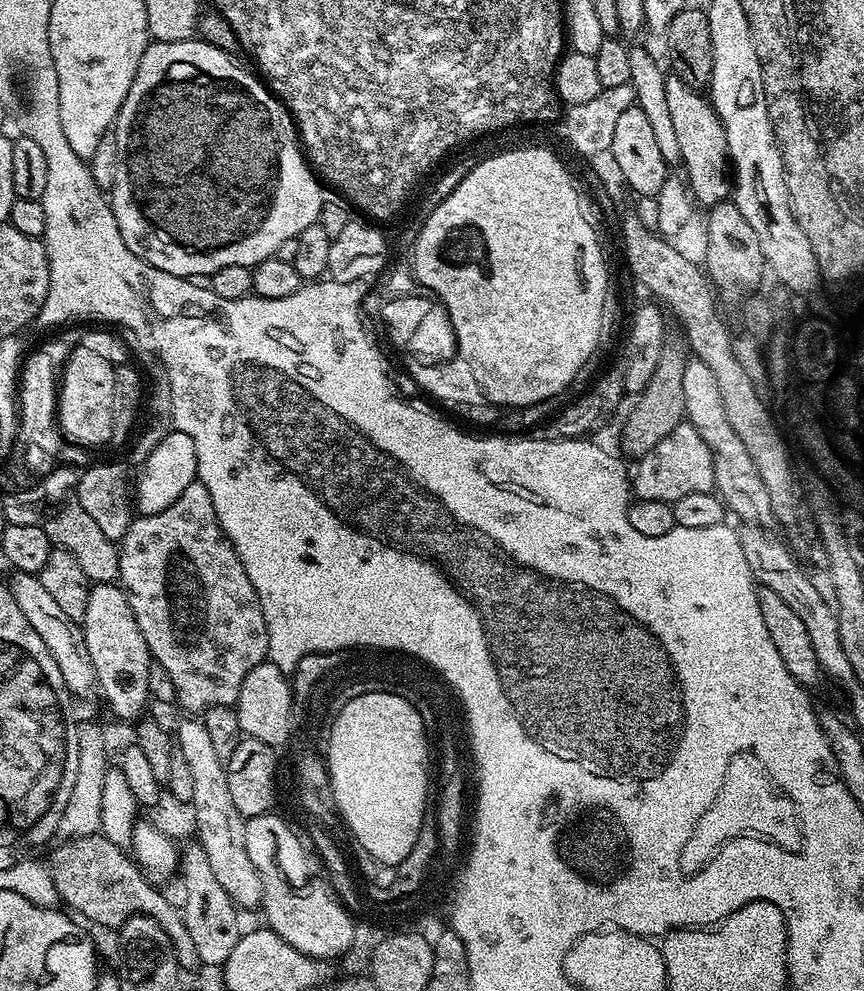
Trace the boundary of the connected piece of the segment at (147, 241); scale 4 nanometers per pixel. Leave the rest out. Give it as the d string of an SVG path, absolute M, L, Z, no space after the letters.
M199 38L169 44L149 43L142 54L142 62L138 62L138 74L134 74L134 82L116 116L114 135L118 146L118 170L114 170L114 186L110 189L112 213L118 222L118 230L122 230L122 242L126 242L126 246L134 250L138 258L158 270L166 270L166 274L210 278L222 270L222 266L246 266L253 269L257 264L275 256L282 242L296 238L302 234L302 230L306 230L306 226L321 219L320 211L324 208L321 181L302 151L296 125L288 109L255 75L252 77L236 63L233 57L222 54L222 50L214 50L214 46Z

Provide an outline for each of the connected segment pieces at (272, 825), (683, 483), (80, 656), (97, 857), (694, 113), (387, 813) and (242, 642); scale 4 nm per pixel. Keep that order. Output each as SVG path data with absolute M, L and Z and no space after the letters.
M280 814L247 817L246 854L250 854L250 862L254 862L258 878L262 878L262 913L268 919L267 927L294 946L294 950L316 960L331 961L332 956L342 955L358 940L358 924L356 928L349 910L327 887L319 888L304 877L311 874L312 868L308 865L308 852L295 831Z
M687 422L674 426L658 446L650 449L646 455L639 457L640 464L634 468L634 475L630 480L630 488L637 500L667 500L686 498L686 494L702 494L713 491L714 462L708 447L694 426Z
M16 572L13 580L9 581L11 596L18 603L18 608L30 622L38 636L42 638L51 657L58 664L63 681L66 682L68 692L75 699L95 697L98 690L97 674L90 659L90 652L86 648L85 636L81 625L67 617L63 609L55 604L55 599L46 591L39 575L28 575L25 572Z
M101 833L73 837L62 843L64 844L53 852L52 860L50 859L52 881L57 897L61 901L65 900L69 904L67 907L77 917L85 916L90 923L112 930L119 930L131 916L154 918L154 922L158 922L158 926L166 930L166 938L170 938L174 946L181 969L201 967L198 950L186 931L183 911L177 905L175 908L156 889L159 887L140 871L139 864L123 847L110 842Z
M675 74L667 77L665 92L667 109L671 115L671 121L674 122L675 135L678 138L678 145L681 150L682 172L686 177L686 185L691 199L697 205L704 204L703 206L711 206L722 200L729 199L730 176L728 171L730 161L728 158L728 147L726 146L726 130L722 126L718 114L713 110L711 103L705 97L704 100L700 97L701 93L697 89L691 88L686 82L679 80Z
M374 692L362 694L358 698L347 702L342 706L342 710L338 713L333 726L329 731L329 742L326 763L328 767L328 777L331 780L332 799L334 801L335 811L338 813L341 821L348 823L348 828L352 831L352 836L357 840L359 851L365 853L367 857L372 857L380 866L397 866L406 859L414 848L414 844L418 841L419 830L422 828L425 809L429 807L428 802L428 746L430 750L430 737L423 726L422 715L418 714L418 710L406 700L399 697L398 694L386 692Z
M199 482L192 483L161 513L137 515L118 547L118 583L128 595L149 654L159 671L161 668L168 675L177 702L188 711L185 713L203 714L214 706L235 705L246 674L268 660L268 631L258 594L214 514L210 490Z

